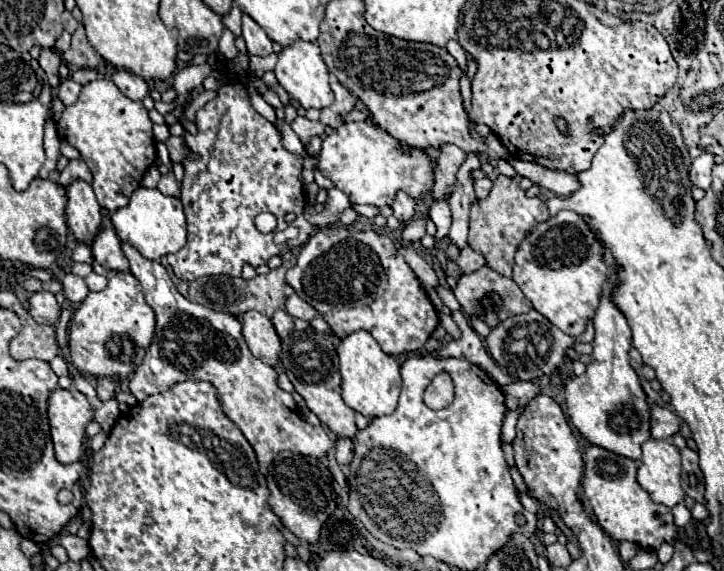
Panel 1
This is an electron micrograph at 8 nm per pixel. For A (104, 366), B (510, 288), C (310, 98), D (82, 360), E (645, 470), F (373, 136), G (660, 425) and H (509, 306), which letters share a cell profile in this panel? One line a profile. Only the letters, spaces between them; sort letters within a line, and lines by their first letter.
A D
B H
C
E
F
G

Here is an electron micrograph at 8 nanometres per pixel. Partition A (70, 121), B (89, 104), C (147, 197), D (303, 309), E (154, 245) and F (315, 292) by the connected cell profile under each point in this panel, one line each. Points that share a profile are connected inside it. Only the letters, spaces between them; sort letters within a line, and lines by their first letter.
A B
C E
D
F

